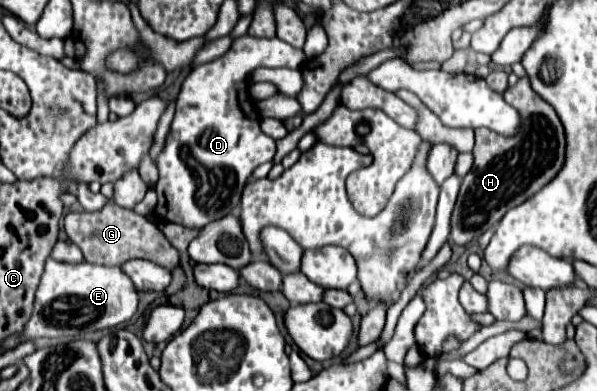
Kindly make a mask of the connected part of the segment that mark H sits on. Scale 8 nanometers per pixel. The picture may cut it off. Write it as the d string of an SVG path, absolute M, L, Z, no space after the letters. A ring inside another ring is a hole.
M521 78L515 86L509 86L503 98L519 110L519 132L513 136L501 136L489 128L475 130L473 168L463 178L451 218L451 240L455 244L467 244L479 238L485 230L493 228L507 210L531 198L563 166L565 140L561 120L555 110L533 92L529 78Z

